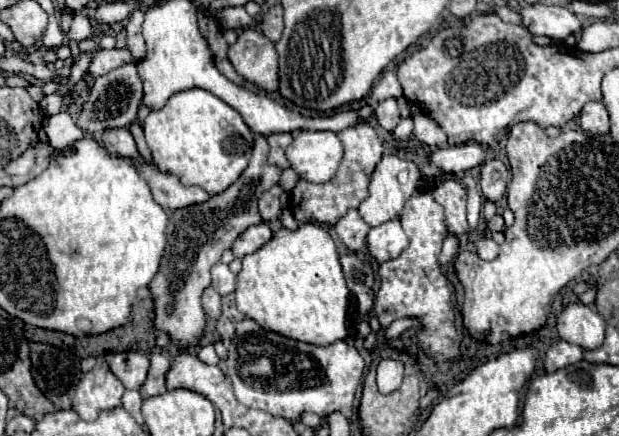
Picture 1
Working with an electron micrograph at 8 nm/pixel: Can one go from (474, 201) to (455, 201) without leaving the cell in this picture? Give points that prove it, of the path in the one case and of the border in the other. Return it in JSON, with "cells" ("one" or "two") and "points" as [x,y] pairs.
{"cells":"two","points":[[468,191],[466,209],[468,223],[470,225],[470,229],[472,232]]}

